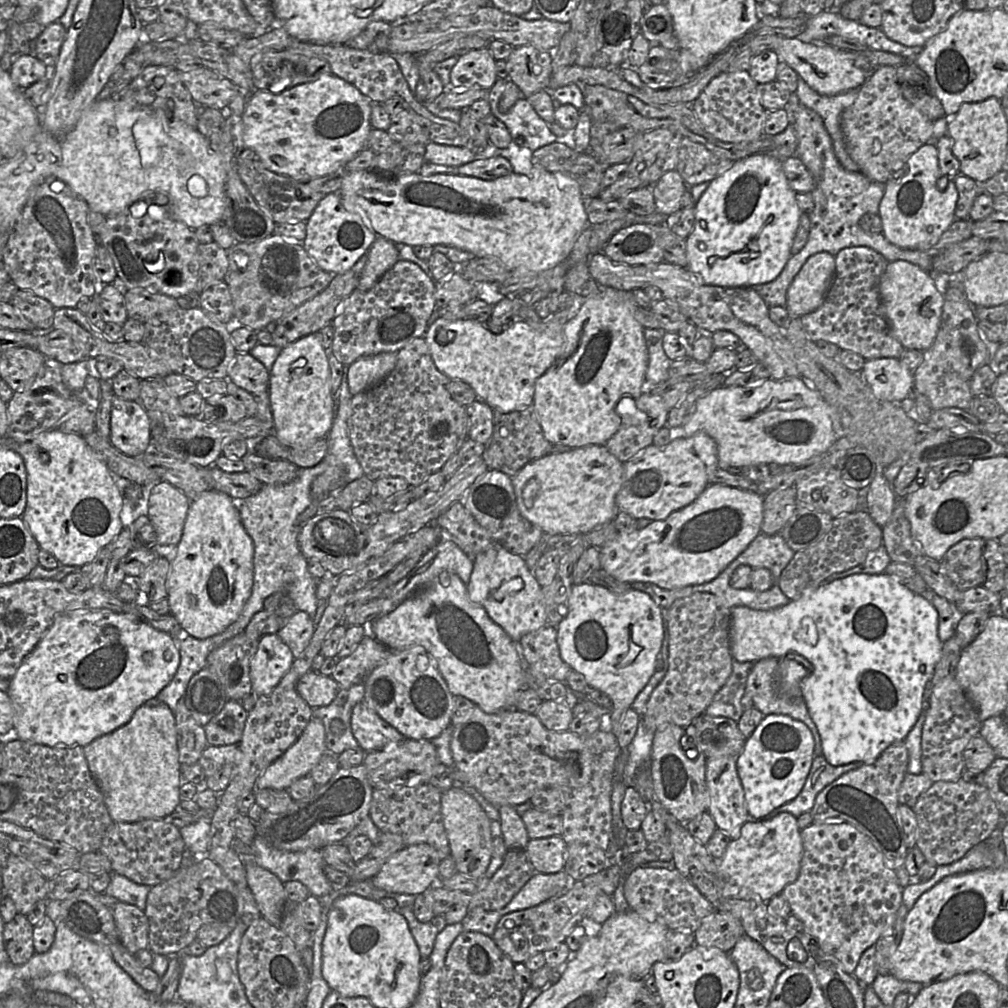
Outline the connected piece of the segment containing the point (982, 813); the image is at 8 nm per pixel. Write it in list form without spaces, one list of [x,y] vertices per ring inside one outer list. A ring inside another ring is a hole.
[[[963,778],[933,782],[919,796],[913,810],[918,823],[916,846],[933,865],[950,864],[965,856],[974,846],[997,834],[1003,817],[985,785]]]

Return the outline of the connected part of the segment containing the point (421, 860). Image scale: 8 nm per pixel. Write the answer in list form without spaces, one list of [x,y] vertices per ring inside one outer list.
[[[430,845],[408,846],[394,853],[371,881],[387,892],[419,895],[429,887],[442,887],[438,878],[440,862]]]

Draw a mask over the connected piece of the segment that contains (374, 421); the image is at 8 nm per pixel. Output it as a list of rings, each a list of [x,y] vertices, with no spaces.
[[[419,337],[397,352],[395,368],[381,382],[352,396],[349,439],[369,479],[401,477],[410,487],[417,487],[430,475],[440,471],[448,459],[459,452],[468,438],[468,417],[466,407],[450,396],[447,389],[449,382],[450,379],[436,368],[424,337]]]

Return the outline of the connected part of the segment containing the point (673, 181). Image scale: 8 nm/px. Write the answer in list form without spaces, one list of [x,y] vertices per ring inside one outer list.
[[[676,171],[666,172],[651,187],[656,211],[667,217],[682,208],[682,198],[687,185]]]

